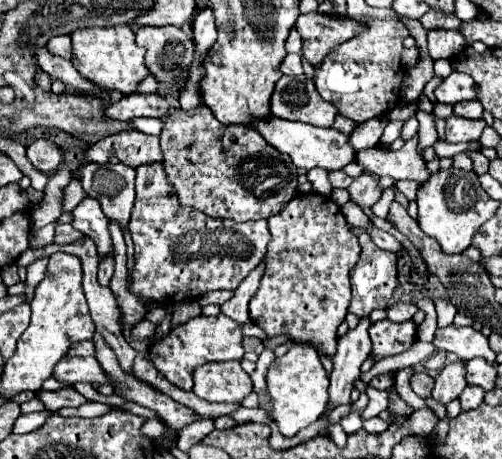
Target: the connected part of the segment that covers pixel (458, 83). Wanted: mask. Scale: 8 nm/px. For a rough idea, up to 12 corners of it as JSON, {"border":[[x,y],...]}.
{"border":[[452,72],[434,90],[438,102],[476,100],[476,82]]}

